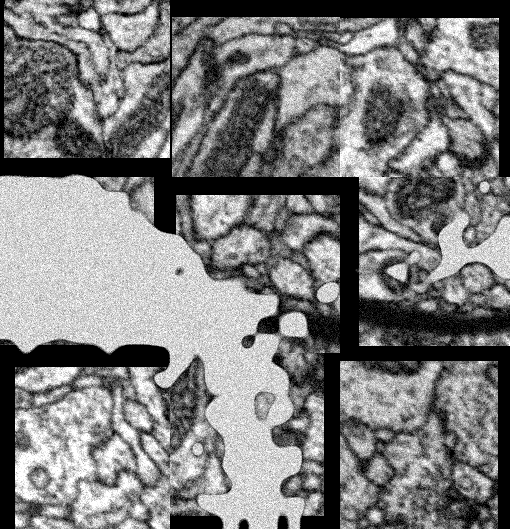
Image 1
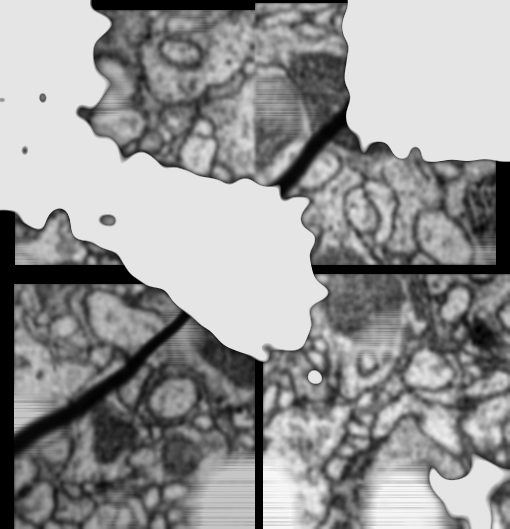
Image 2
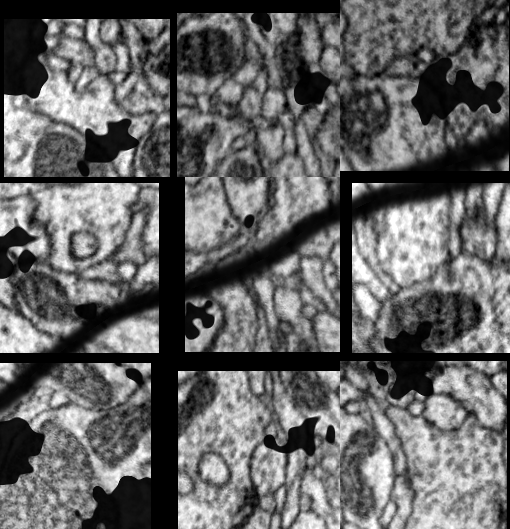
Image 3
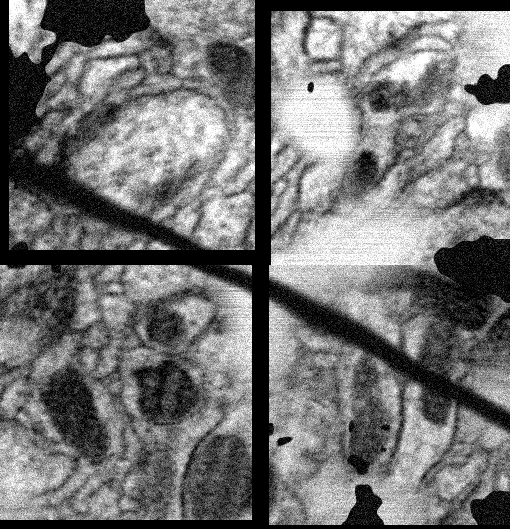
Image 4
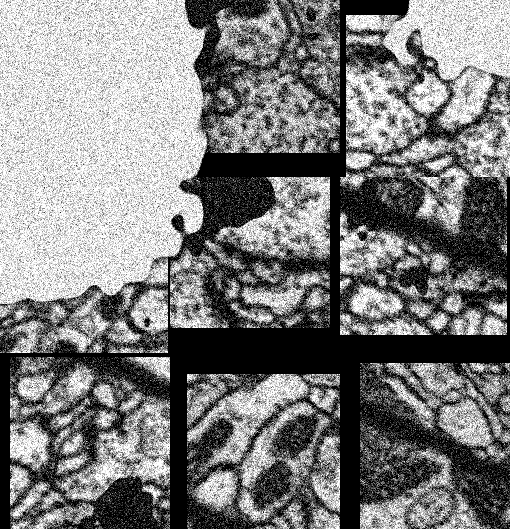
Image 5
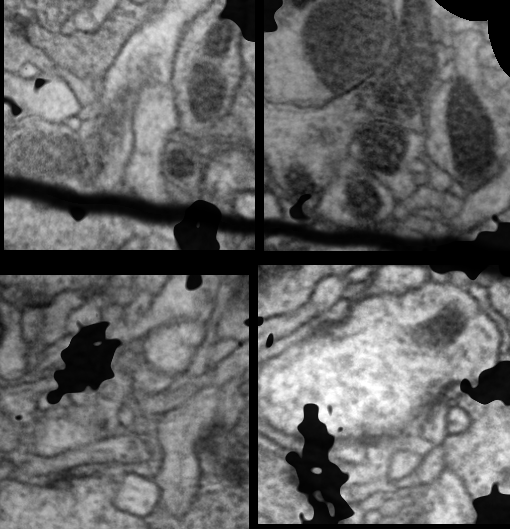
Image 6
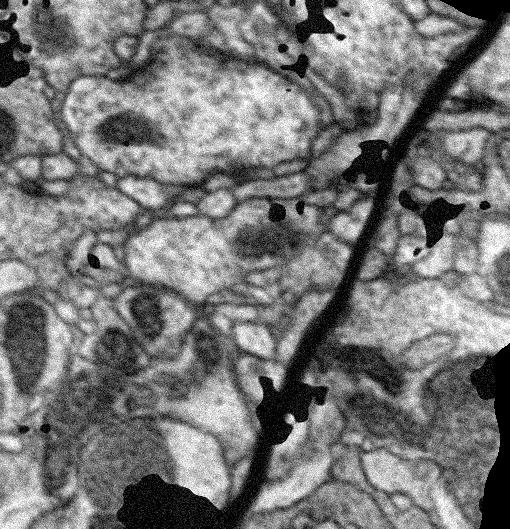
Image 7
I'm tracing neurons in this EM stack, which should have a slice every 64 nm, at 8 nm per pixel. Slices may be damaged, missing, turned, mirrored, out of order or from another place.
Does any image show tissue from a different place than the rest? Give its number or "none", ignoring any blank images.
2

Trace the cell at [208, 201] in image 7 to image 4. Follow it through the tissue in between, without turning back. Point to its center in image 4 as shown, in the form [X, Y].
[183, 218]

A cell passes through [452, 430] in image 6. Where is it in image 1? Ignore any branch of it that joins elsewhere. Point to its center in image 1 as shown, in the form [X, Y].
[378, 470]

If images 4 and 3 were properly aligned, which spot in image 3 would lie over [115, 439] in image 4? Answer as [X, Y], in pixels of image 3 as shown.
[150, 88]

